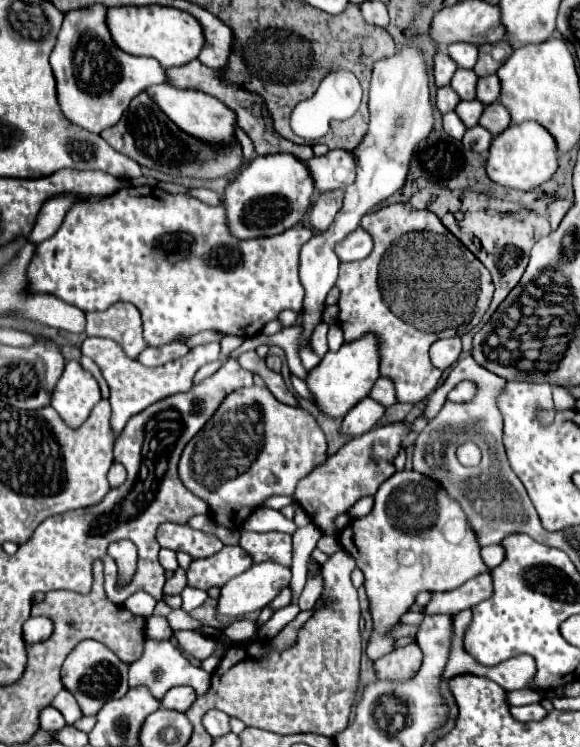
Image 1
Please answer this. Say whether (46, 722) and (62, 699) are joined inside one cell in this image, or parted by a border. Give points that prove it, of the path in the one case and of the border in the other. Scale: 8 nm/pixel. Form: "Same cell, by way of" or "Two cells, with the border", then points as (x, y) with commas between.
Two cells, with the border (51, 705), (54, 708), (56, 708), (56, 710), (58, 710), (58, 712), (60, 712), (62, 716), (64, 716), (64, 720), (66, 721), (67, 725)

